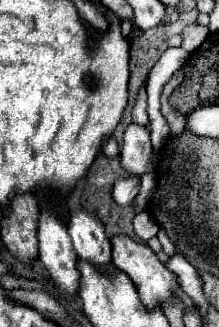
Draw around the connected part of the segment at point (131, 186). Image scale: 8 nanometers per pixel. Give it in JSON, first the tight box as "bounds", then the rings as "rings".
{"bounds":[113,176,139,206],"rings":[[[121,176],[113,186],[113,200],[119,206],[129,206],[137,194],[139,194],[139,178],[135,176]]]}

